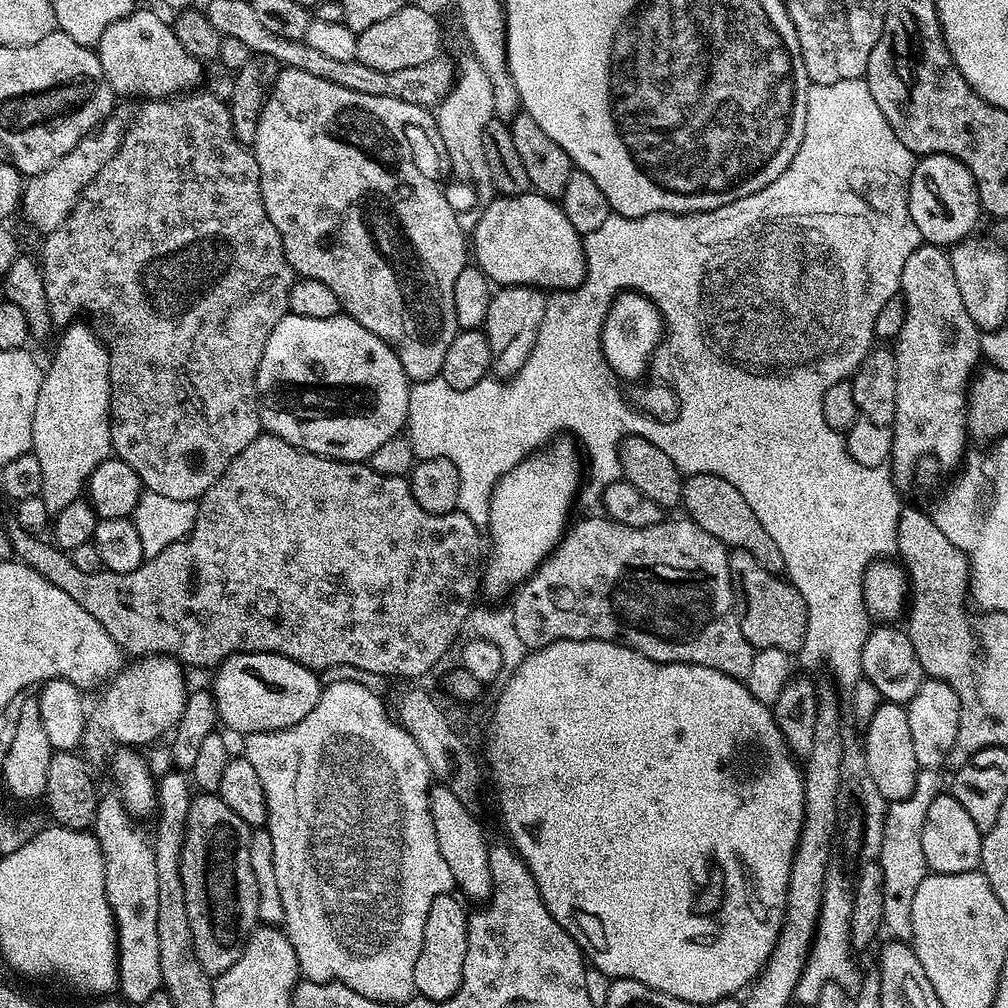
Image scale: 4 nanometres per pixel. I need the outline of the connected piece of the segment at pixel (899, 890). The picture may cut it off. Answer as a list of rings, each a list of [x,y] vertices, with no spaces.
[[[935,768],[921,769],[910,798],[891,801],[884,819],[883,840],[878,857],[883,870],[883,927],[893,935],[893,939],[900,942],[911,941],[911,907],[915,891],[929,875],[928,863],[922,851],[922,827],[931,803],[943,791],[941,776]]]

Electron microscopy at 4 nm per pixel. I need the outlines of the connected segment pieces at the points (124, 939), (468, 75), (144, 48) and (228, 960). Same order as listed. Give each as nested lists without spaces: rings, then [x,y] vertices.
[[[104,794],[100,796],[100,805],[96,811],[96,821],[92,824],[91,831],[94,833],[98,846],[102,850],[102,862],[104,863],[104,873],[106,874],[106,898],[116,923],[116,949],[120,955],[118,958],[118,978],[120,979],[118,992],[132,1006],[138,1006],[142,1002],[146,1002],[146,998],[150,998],[150,994],[159,992],[162,988],[162,966],[158,962],[158,873],[154,870],[154,854],[152,853],[149,837],[147,835],[144,837],[143,830],[136,824],[139,823],[128,813],[119,795],[112,794],[112,796],[106,796]]]
[[[467,58],[457,63],[453,88],[435,109],[436,128],[443,155],[449,162],[452,175],[457,181],[468,182],[476,190],[477,201],[485,204],[495,197],[493,178],[490,175],[489,160],[486,158],[482,138],[485,128],[495,117],[493,110],[493,87],[490,78],[476,59]]]
[[[143,6],[137,7],[126,18],[118,18],[109,26],[95,49],[98,62],[102,62],[102,74],[110,82],[117,97],[148,96],[149,101],[175,98],[195,89],[205,65],[195,60],[178,42],[176,29],[156,12]]]
[[[193,795],[190,802],[190,814],[186,814],[186,838],[182,846],[182,886],[186,890],[186,914],[190,918],[190,934],[194,934],[194,954],[198,954],[198,962],[202,962],[202,970],[206,970],[213,978],[219,976],[221,972],[230,970],[230,966],[234,966],[234,962],[242,958],[242,950],[248,945],[249,938],[258,927],[258,882],[254,882],[254,874],[250,870],[251,837],[249,824],[242,822],[242,818],[238,818],[238,814],[234,814],[234,810],[230,810],[230,806],[222,802],[220,795]]]

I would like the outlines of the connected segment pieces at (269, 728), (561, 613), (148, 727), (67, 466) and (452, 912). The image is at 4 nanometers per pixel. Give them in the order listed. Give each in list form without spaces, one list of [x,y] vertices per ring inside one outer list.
[[[239,652],[215,669],[210,691],[221,725],[232,732],[277,732],[294,726],[318,706],[322,680],[312,669],[273,652]]]
[[[588,514],[585,520],[580,520],[571,525],[565,531],[556,549],[540,563],[532,575],[515,589],[510,609],[513,614],[515,629],[522,638],[522,642],[528,650],[545,648],[559,640],[605,640],[615,644],[625,644],[638,654],[650,658],[659,664],[697,664],[706,666],[710,670],[718,670],[727,676],[733,676],[736,680],[747,681],[750,674],[750,662],[754,655],[754,649],[750,642],[746,642],[746,634],[742,634],[740,617],[738,615],[738,600],[734,595],[734,581],[730,574],[728,558],[729,549],[719,544],[706,530],[699,528],[696,523],[687,518],[671,520],[665,518],[654,526],[626,526],[613,520],[609,520],[603,514]]]
[[[141,656],[121,668],[103,689],[105,692],[96,709],[93,707],[88,714],[82,755],[89,765],[97,766],[103,760],[105,763],[117,746],[152,744],[163,732],[171,733],[180,720],[190,691],[184,672],[185,665],[171,656]]]
[[[73,322],[63,329],[64,337],[60,340],[60,345],[56,348],[56,353],[52,356],[52,361],[46,364],[44,372],[44,381],[38,390],[38,403],[34,406],[34,430],[32,431],[32,451],[38,458],[38,462],[42,465],[42,490],[40,497],[42,502],[46,502],[49,513],[55,514],[59,512],[62,506],[70,506],[70,502],[81,499],[82,493],[85,491],[90,474],[94,474],[94,470],[106,459],[113,455],[112,439],[110,438],[110,402],[112,401],[112,383],[110,382],[110,358],[108,357],[108,345],[103,339],[96,337],[96,332],[86,325],[80,324],[84,322]]]
[[[455,895],[434,898],[430,914],[426,914],[426,934],[422,938],[422,954],[418,954],[418,963],[414,965],[415,995],[426,1000],[445,1000],[454,995],[462,982],[462,966],[466,962],[466,942],[468,941],[469,909],[464,909],[463,899],[455,900]]]

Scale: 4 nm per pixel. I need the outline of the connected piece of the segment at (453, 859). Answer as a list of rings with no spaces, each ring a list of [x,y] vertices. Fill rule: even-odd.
[[[441,783],[429,788],[428,797],[430,814],[434,822],[434,838],[438,838],[438,851],[446,861],[446,866],[450,866],[453,885],[457,889],[461,888],[469,901],[470,899],[480,900],[476,902],[487,901],[492,895],[492,867],[488,857],[490,840],[484,837],[484,828],[476,821],[477,813],[462,802],[458,802],[454,790]]]

